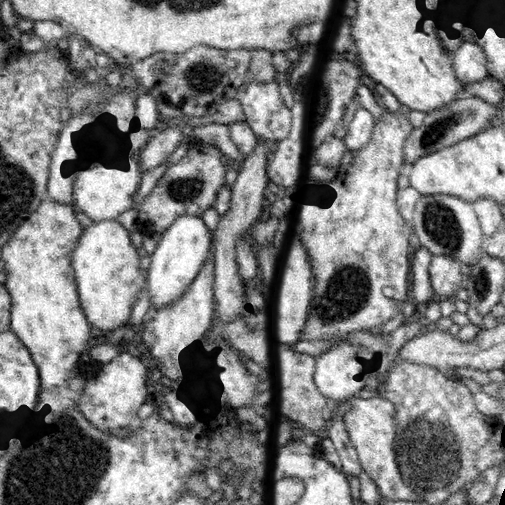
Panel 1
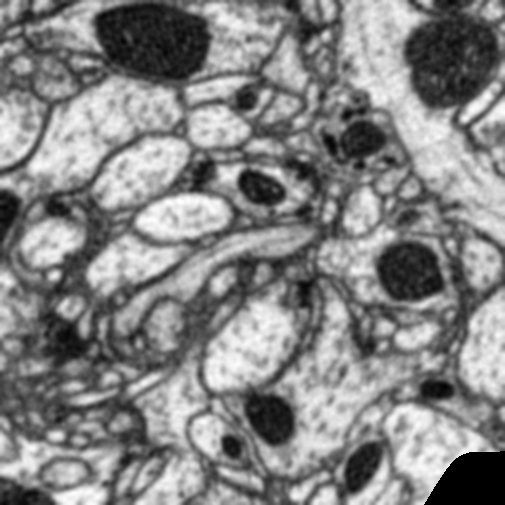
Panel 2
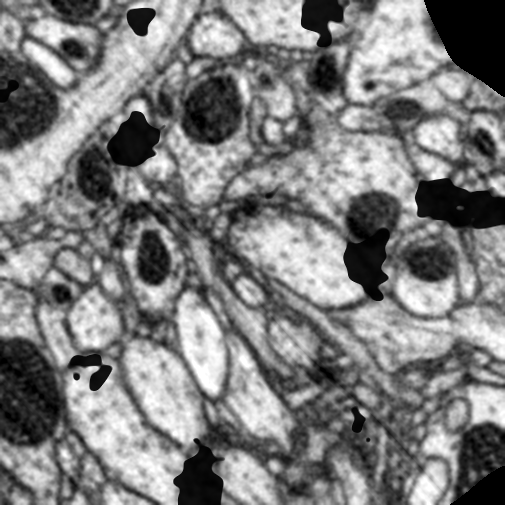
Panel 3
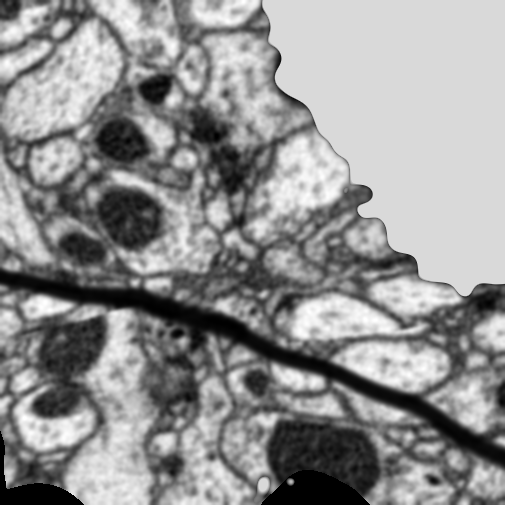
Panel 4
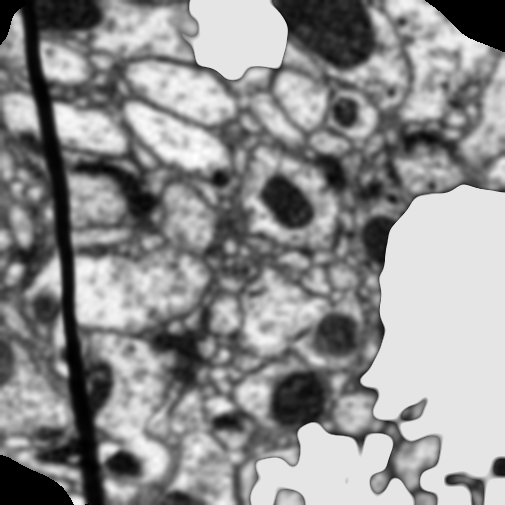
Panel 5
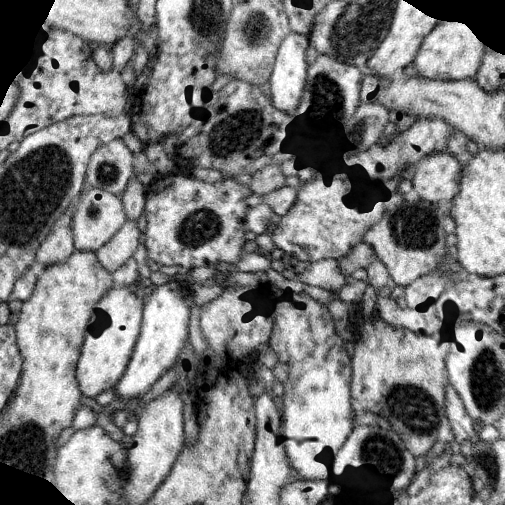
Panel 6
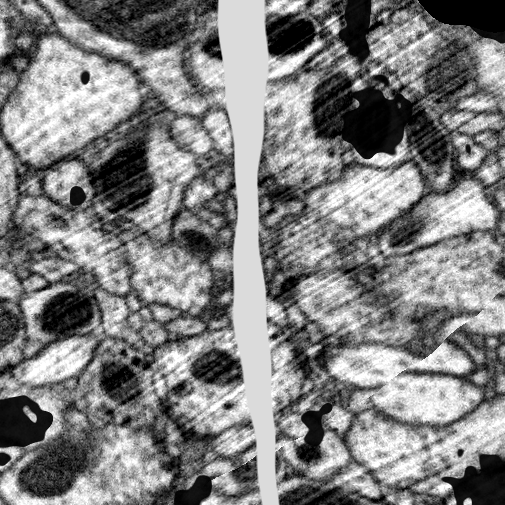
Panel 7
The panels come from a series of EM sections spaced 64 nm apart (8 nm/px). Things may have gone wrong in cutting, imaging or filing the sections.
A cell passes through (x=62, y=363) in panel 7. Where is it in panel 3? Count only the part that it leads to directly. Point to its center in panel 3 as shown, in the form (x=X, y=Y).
(x=47, y=64)

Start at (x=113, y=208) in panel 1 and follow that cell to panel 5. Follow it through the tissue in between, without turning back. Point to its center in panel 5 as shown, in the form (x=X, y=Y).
(x=304, y=98)

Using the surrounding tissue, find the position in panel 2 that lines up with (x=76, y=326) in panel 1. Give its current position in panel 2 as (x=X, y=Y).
(x=88, y=167)

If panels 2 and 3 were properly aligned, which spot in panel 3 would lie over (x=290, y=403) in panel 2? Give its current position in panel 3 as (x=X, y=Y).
(x=347, y=202)

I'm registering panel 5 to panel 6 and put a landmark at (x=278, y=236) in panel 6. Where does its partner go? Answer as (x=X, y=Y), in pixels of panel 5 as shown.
(x=272, y=273)

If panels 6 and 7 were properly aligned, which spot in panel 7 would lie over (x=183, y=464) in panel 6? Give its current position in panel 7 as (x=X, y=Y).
(x=479, y=302)

